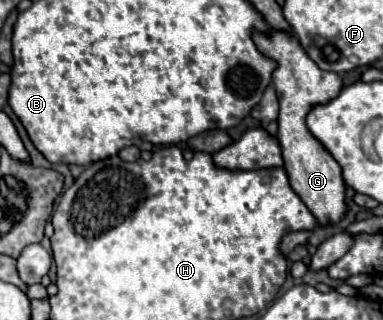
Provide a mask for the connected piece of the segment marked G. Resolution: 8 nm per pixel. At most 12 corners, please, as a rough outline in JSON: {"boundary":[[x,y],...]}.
{"boundary":[[288,30],[252,32],[278,64],[276,138],[290,186],[320,224],[346,212],[340,164],[308,132],[342,78]]}

